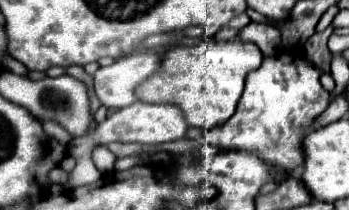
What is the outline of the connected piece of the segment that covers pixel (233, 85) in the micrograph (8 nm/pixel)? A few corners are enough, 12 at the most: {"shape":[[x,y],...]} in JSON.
{"shape":[[204,40],[164,52],[136,90],[212,130],[236,112],[262,52]]}

